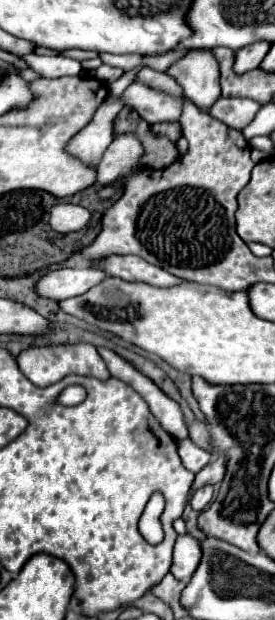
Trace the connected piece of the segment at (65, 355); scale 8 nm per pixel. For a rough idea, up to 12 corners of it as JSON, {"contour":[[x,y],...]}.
{"contour":[[93,345],[25,349],[21,373],[37,387],[67,375],[111,379]]}

